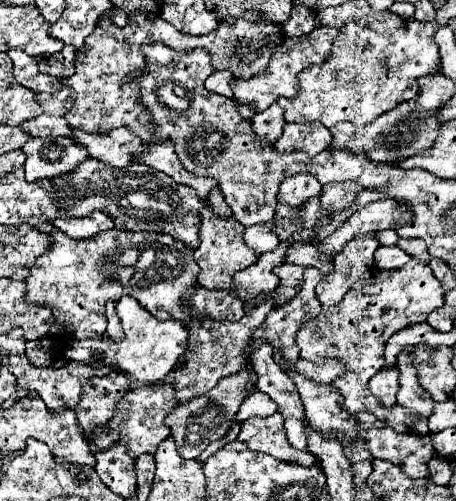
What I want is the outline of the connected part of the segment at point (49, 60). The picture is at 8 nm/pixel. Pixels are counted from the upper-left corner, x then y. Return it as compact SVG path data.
M66 46L56 54L38 56L36 62L38 62L38 68L44 74L54 76L58 80L64 80L64 78L70 78L75 72L75 56L76 49L72 48L72 46Z

